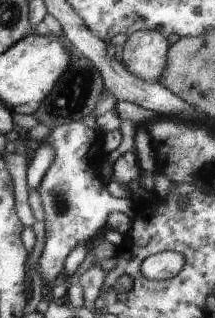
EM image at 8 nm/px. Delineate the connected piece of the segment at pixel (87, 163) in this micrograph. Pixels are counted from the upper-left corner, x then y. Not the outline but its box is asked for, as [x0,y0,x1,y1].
[36,119,134,289]

